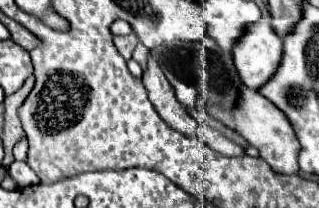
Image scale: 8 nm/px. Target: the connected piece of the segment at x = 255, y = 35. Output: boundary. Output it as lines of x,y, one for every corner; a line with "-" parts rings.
259,21
249,25
247,33
233,47
233,61
241,81
253,91
261,89
261,85
273,77
273,71
281,61
281,53
283,39
273,33
269,23

